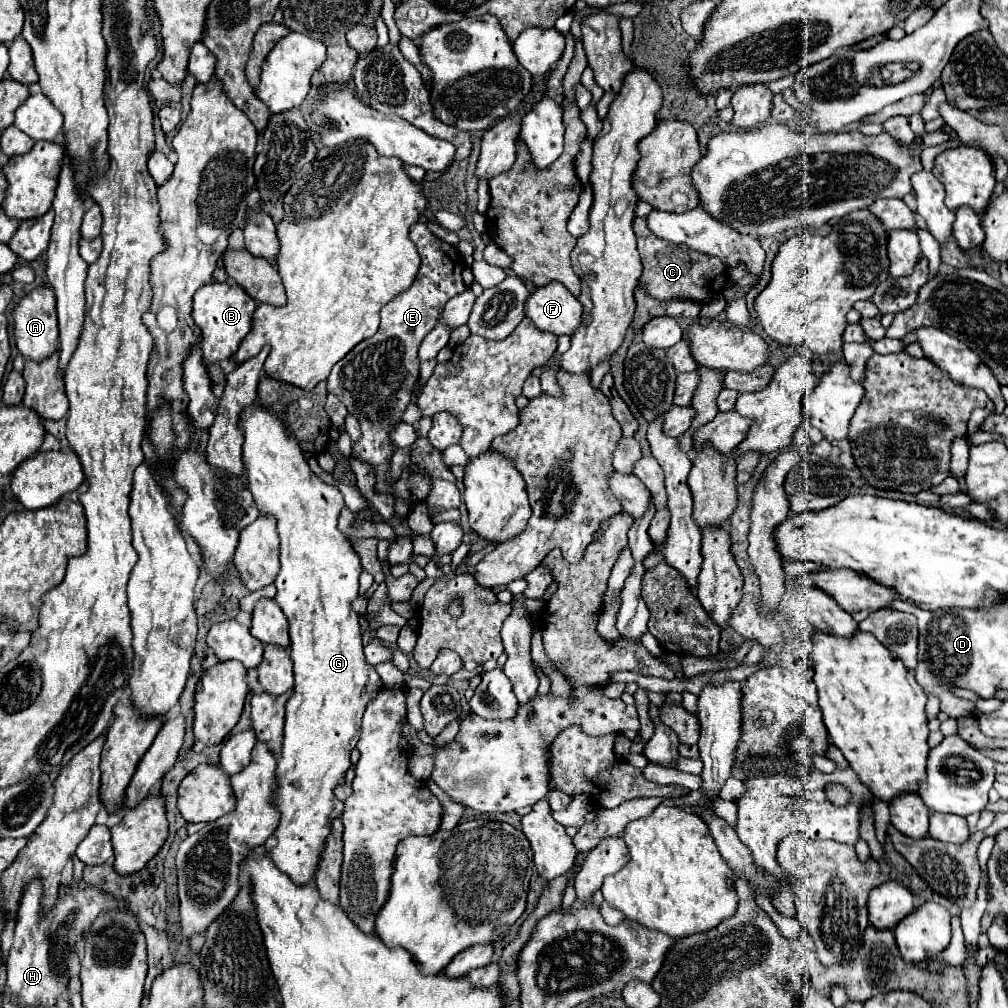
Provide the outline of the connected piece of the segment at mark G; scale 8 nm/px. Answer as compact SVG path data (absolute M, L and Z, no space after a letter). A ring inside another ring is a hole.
M252 403L242 413L240 427L246 439L244 463L248 473L248 489L258 501L258 507L276 517L276 531L280 537L280 573L274 581L278 589L274 601L280 605L290 623L290 657L294 661L294 691L286 703L284 745L276 765L278 787L274 789L274 807L280 811L280 825L274 831L274 837L278 843L266 853L272 863L294 881L294 885L306 885L318 871L326 835L330 833L330 821L340 817L344 811L344 803L336 799L334 787L344 781L344 775L352 765L350 751L358 743L362 715L366 705L382 689L382 679L374 665L366 663L358 615L352 611L352 601L358 597L358 575L362 565L350 539L336 527L338 515L344 507L342 493L338 487L328 485L314 475L298 443L286 435L282 421L260 403Z

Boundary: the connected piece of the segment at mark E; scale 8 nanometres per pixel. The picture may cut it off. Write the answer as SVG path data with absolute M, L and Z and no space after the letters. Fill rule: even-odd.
M414 223L414 227L410 229L410 239L418 247L418 255L422 259L412 287L382 307L382 323L376 335L358 343L358 347L354 347L354 351L350 351L346 359L340 359L334 365L330 377L326 379L326 389L328 393L334 393L346 405L348 413L360 421L362 437L360 441L352 443L352 451L356 451L362 461L374 465L378 477L376 487L380 491L396 493L398 497L416 503L426 499L426 493L430 491L430 475L418 467L410 467L396 483L388 483L386 471L394 453L394 445L390 443L388 433L400 423L400 415L412 401L410 395L414 383L420 377L418 345L434 329L446 301L462 293L466 285L462 285L464 259L462 255L458 255L456 247L436 239L424 223Z

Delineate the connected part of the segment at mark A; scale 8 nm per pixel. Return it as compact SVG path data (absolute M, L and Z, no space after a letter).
M36 287L14 307L14 341L18 351L32 361L42 361L58 351L58 317L54 311L54 291L50 287Z

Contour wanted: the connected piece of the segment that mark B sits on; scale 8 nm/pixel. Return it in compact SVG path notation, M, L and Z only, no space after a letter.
M214 281L214 283L208 283L208 285L200 287L194 293L192 319L202 331L200 349L202 349L204 361L208 365L216 363L216 361L222 361L222 359L230 359L238 351L242 339L252 329L254 311L256 311L256 301L242 287L238 287L236 283Z

